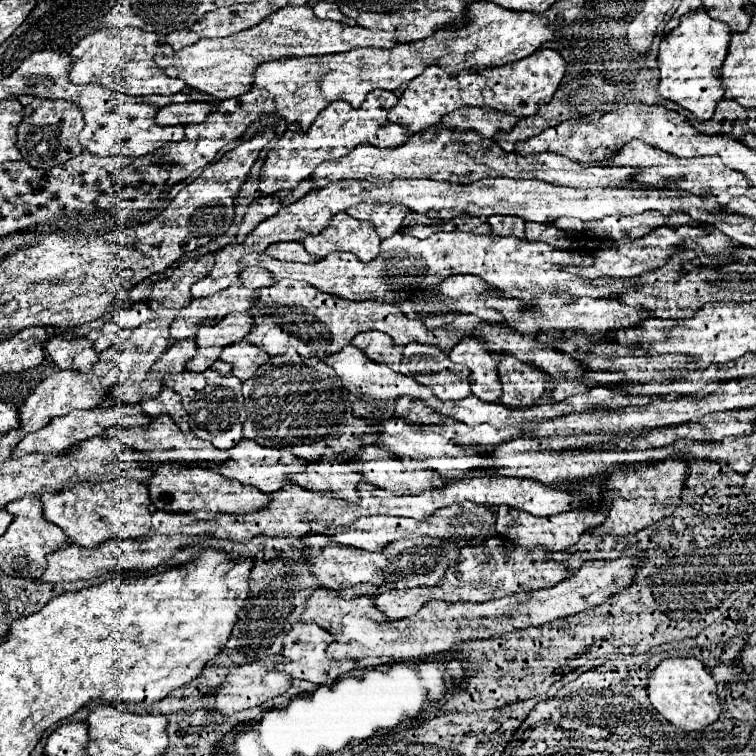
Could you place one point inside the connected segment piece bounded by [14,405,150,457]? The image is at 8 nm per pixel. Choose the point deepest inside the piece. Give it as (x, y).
(60, 434)

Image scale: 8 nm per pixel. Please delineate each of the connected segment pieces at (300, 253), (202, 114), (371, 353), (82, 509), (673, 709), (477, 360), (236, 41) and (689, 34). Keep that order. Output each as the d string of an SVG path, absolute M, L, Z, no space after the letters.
M284 241L284 243L270 245L264 253L274 257L274 259L278 259L278 261L300 261L300 263L316 261L316 257L306 253L302 243L296 243L296 241Z
M174 103L174 105L166 105L158 111L156 123L158 125L202 123L212 111L216 111L214 103Z
M368 331L368 333L358 333L352 339L354 347L360 347L360 351L364 351L364 355L368 355L368 359L372 359L374 363L386 363L388 367L392 367L394 371L400 365L402 359L402 347L394 347L392 339L386 333L380 331Z
M124 479L106 483L82 483L64 493L42 491L40 499L44 503L44 519L58 525L72 543L80 547L98 547L112 539L140 539L150 531L150 495L148 487L116 487Z
M672 657L664 659L650 675L648 683L648 697L654 709L676 729L690 733L690 731L702 731L720 717L720 701L716 695L716 681L714 677L704 669L704 665L698 659L692 657Z
M476 337L462 339L450 353L448 357L464 367L470 369L472 373L472 393L484 401L496 403L502 395L496 363L492 355L484 349L484 341Z
M310 5L284 7L264 19L260 25L240 31L232 37L222 39L200 39L198 43L176 51L172 57L156 57L158 67L170 77L182 77L190 87L208 93L220 101L230 97L240 97L248 93L254 85L254 71L264 61L274 61L282 57L306 57L306 55L334 55L352 51L356 47L376 47L390 49L398 45L392 33L370 31L364 27L350 27L346 23L316 19Z
M700 7L698 11L682 17L680 25L672 31L668 31L662 37L660 43L660 53L658 53L658 65L660 65L660 95L668 101L678 103L682 109L690 111L696 115L698 121L708 121L714 115L714 109L718 105L718 101L724 99L724 87L720 83L720 69L722 69L722 61L724 55L728 51L728 41L730 41L730 27L722 21L712 19L708 13L700 13L704 11L704 7Z

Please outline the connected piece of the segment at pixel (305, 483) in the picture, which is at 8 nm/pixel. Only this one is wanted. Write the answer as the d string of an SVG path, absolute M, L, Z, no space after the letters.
M320 463L318 471L298 473L292 475L290 479L308 491L330 493L348 503L358 503L360 495L356 487L362 483L362 477L364 477L362 469L356 467L356 463L334 463L334 465Z

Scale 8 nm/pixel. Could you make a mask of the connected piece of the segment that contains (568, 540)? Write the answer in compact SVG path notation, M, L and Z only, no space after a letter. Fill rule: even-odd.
M510 509L510 515L514 517L516 525L508 527L508 533L506 537L528 549L528 547L538 547L542 545L544 549L548 551L566 551L570 549L584 531L592 529L592 527L598 527L605 521L608 513L605 512L605 516L600 517L600 513L592 511L592 509L574 509L574 511L566 511L566 513L558 513L558 515L552 515L552 517L534 517L534 515L528 515L526 511L520 511L520 509Z

